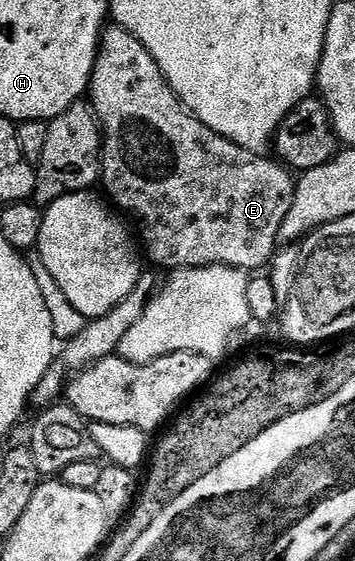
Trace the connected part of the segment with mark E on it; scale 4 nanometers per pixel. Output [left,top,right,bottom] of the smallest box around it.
[89,25,296,273]

